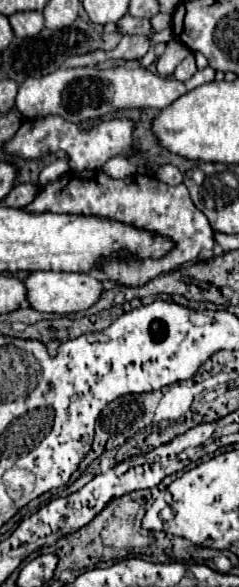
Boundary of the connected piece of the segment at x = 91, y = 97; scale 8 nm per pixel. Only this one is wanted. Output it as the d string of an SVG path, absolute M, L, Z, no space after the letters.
M129 60L123 68L117 70L95 70L95 68L59 68L53 74L41 78L27 78L19 84L17 94L17 110L25 118L43 118L47 114L61 114L65 120L83 122L89 118L99 118L101 114L119 110L119 108L157 108L163 110L165 106L173 104L179 96L191 92L197 86L215 80L215 70L207 66L205 70L195 72L185 82L175 78L161 78L145 68L139 66L137 60Z

